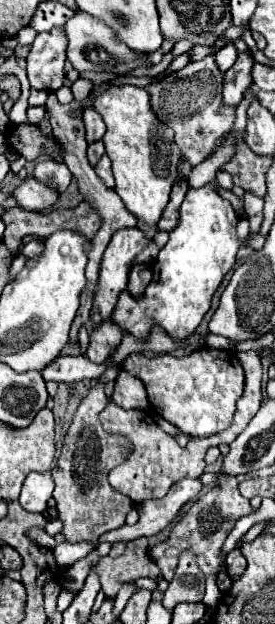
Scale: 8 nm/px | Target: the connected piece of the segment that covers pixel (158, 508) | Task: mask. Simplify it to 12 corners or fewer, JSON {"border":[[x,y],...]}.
{"border":[[179,480],[163,498],[147,500],[135,526],[103,534],[129,542],[159,534],[193,500],[203,482]]}

